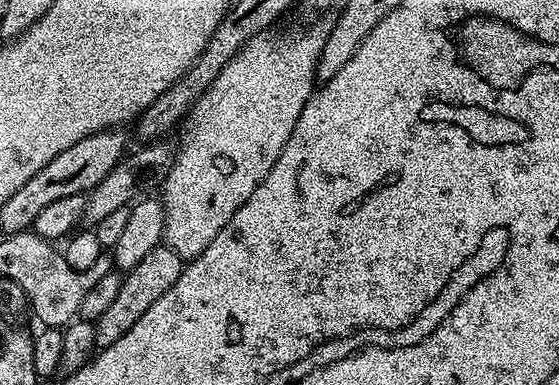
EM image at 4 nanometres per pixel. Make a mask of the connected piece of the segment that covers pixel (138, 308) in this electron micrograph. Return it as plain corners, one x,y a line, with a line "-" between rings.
160,244
147,256
142,257
141,262
135,268
126,271
122,275
121,292
117,292
113,305
95,323
97,347
117,344
117,340
121,340
121,336
125,336
125,332
129,332
129,328
133,328
133,324
137,324
137,320
141,320
141,316
149,312
149,307
159,297
165,296
165,292
169,292
173,284
177,284
177,276
181,276
184,265
184,259
179,258
177,252
173,252
166,244

